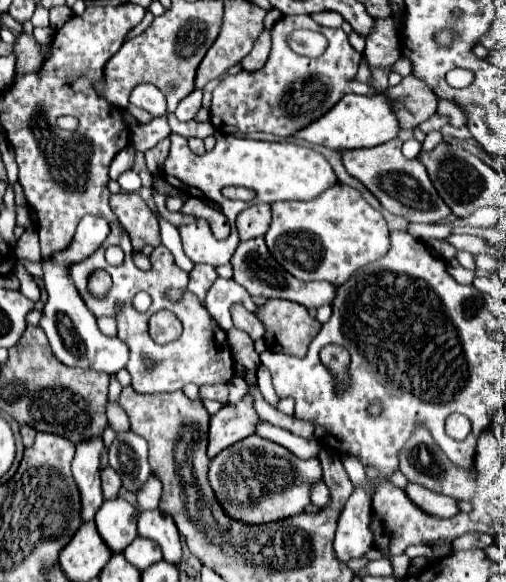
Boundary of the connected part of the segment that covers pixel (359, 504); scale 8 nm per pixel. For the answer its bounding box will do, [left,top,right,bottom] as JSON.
[334,488,374,560]

